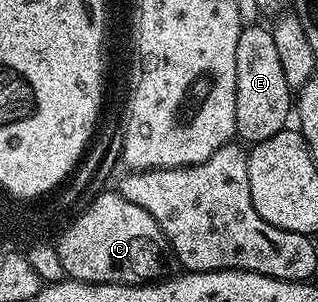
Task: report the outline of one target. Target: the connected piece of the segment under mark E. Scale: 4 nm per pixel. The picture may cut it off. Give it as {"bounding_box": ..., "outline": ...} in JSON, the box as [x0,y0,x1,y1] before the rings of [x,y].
{"bounding_box":[235,23,291,143],"outline":[[[253,23],[242,28],[239,35],[239,47],[235,47],[235,123],[236,136],[242,142],[256,143],[271,139],[280,129],[286,128],[291,121],[291,90],[287,78],[283,75],[283,66],[275,52],[275,39],[268,28],[261,23]]]}

